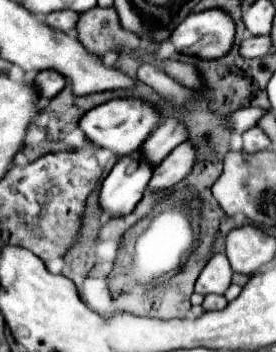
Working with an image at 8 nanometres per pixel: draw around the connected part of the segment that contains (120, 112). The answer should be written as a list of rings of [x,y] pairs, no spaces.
[[[117,98],[117,100],[111,100],[107,104],[101,104],[101,106],[89,110],[81,118],[79,128],[85,132],[85,136],[93,144],[111,150],[117,156],[129,156],[131,152],[137,152],[137,148],[141,148],[145,138],[157,126],[159,118],[161,118],[161,112],[151,102],[145,102],[141,98]]]

